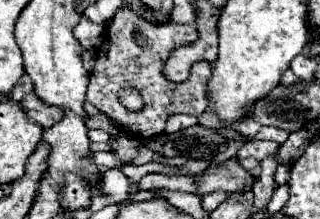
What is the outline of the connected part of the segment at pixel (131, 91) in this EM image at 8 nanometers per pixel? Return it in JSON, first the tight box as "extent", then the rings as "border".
{"extent":[120,86,144,112],"border":[[[124,86],[122,92],[120,92],[120,102],[130,110],[130,112],[140,112],[144,102],[142,102],[142,96],[136,88],[132,86]]]}

